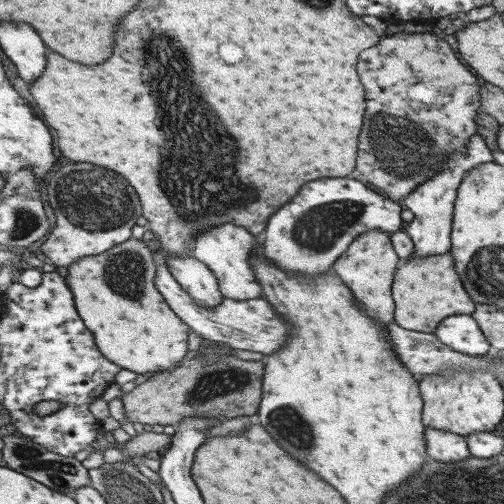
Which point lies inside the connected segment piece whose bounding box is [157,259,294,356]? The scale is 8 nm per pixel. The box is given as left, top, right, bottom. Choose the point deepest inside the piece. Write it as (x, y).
(255, 325)

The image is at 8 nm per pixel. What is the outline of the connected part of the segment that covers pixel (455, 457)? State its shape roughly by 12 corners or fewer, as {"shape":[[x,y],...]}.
{"shape":[[426,427],[427,454],[454,464],[472,456],[464,436]]}

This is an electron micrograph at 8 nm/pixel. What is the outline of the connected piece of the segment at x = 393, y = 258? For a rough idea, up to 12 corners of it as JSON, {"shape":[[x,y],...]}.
{"shape":[[388,232],[357,236],[332,266],[362,309],[394,320],[401,259]]}

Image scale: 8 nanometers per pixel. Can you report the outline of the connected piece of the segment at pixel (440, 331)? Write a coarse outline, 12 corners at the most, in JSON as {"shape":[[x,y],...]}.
{"shape":[[472,315],[448,316],[434,334],[462,354],[492,349]]}

